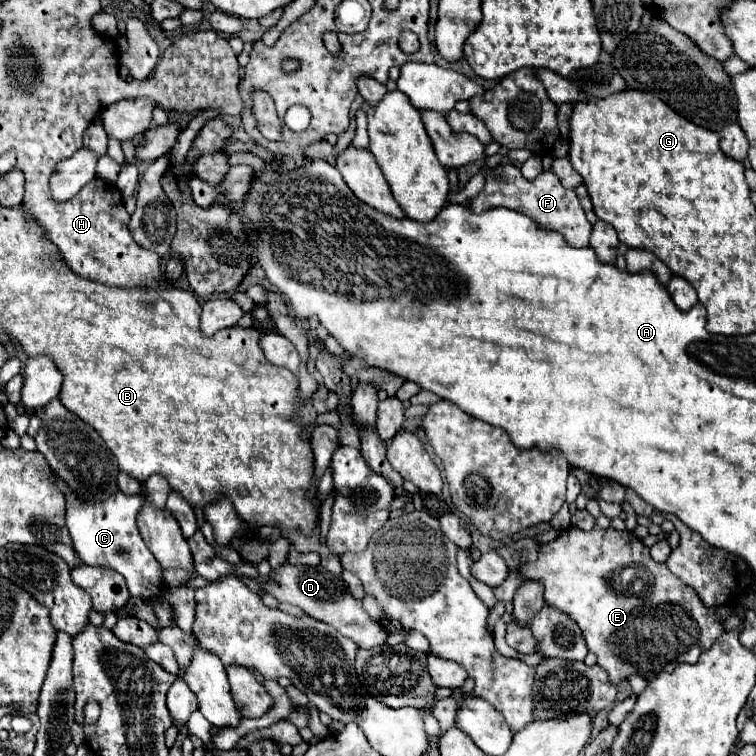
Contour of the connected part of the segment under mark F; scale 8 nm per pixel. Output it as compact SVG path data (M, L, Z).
M511 163L491 167L485 173L483 189L467 205L475 213L481 213L481 211L487 211L487 209L495 209L495 207L507 207L507 209L525 213L541 229L561 233L565 237L567 245L571 245L571 247L587 247L587 243L589 243L591 223L587 221L585 211L579 205L579 199L577 199L575 191L573 189L563 189L563 185L559 183L557 175L551 173L551 171L543 171L533 181L527 181L527 179L523 179L519 167L515 167Z

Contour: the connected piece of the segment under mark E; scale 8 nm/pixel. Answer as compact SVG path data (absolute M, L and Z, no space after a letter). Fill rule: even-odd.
M599 525L591 531L569 527L555 541L541 545L539 559L523 565L521 573L525 579L539 579L545 585L547 605L573 615L585 635L589 651L597 655L597 665L609 673L613 683L625 681L631 673L653 679L659 673L673 671L679 663L695 663L693 649L707 651L725 631L717 609L705 607L699 595L675 577L665 563L655 563L649 555L649 547L629 531L615 531L613 527L601 529Z

